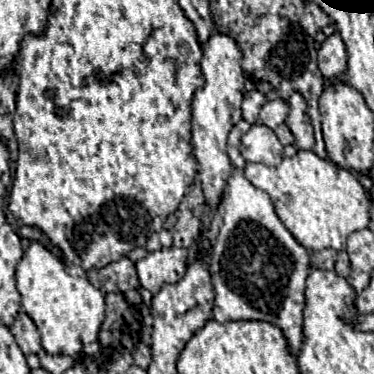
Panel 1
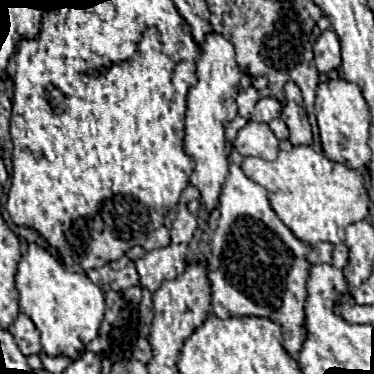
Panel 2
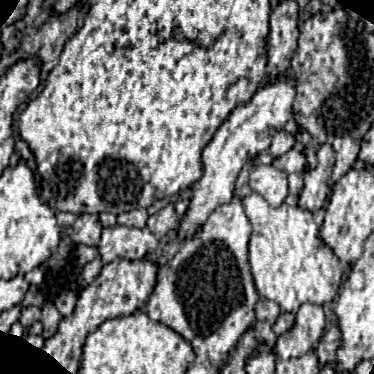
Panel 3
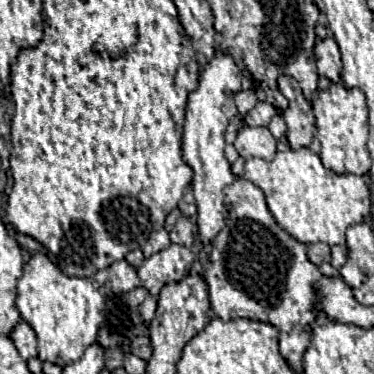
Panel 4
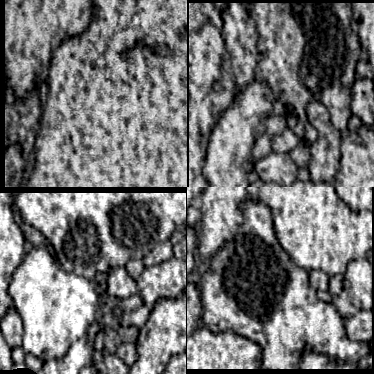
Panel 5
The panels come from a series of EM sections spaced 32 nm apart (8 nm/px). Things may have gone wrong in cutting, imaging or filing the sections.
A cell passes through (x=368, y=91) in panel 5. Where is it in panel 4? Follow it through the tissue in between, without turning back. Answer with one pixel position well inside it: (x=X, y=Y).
(x=328, y=57)

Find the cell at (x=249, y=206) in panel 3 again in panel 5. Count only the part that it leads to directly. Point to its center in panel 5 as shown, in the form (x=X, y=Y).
(x=314, y=225)

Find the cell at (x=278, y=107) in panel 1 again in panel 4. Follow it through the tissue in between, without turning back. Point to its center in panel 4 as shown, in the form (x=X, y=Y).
(x=263, y=112)

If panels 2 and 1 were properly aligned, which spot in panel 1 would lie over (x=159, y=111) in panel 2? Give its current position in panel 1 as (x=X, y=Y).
(x=163, y=115)

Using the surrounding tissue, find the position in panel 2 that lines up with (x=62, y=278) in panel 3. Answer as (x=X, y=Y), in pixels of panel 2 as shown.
(x=126, y=329)

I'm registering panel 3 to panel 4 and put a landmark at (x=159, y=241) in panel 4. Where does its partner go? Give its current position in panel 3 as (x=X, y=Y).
(x=135, y=219)

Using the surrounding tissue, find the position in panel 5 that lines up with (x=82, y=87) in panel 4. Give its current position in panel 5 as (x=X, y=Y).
(x=119, y=80)

